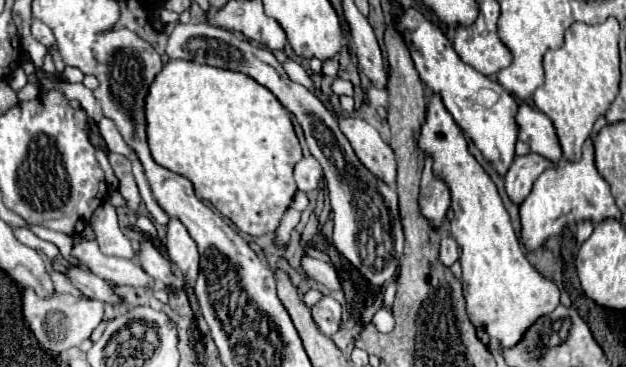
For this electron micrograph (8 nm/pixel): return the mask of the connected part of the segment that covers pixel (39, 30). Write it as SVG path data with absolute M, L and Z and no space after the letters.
M33 20L33 24L31 24L31 36L35 36L35 40L39 40L41 44L45 44L47 48L51 44L55 44L55 36L53 36L51 28L45 26L41 20Z

